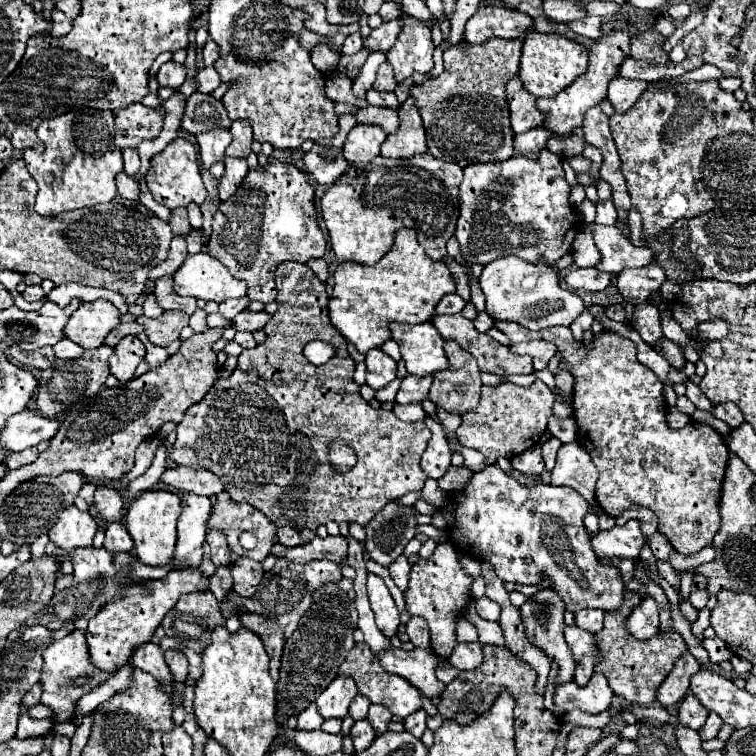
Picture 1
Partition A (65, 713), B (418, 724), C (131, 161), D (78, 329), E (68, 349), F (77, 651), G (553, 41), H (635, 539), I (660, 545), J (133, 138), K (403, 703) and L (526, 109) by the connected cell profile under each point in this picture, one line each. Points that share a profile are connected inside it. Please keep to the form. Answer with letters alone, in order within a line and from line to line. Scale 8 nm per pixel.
A F
B
C
D
E
G
H
I
J
K
L

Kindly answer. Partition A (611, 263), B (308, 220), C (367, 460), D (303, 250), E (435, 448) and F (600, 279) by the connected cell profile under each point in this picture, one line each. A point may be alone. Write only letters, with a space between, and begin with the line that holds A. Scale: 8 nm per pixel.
A
B D
C
E
F

